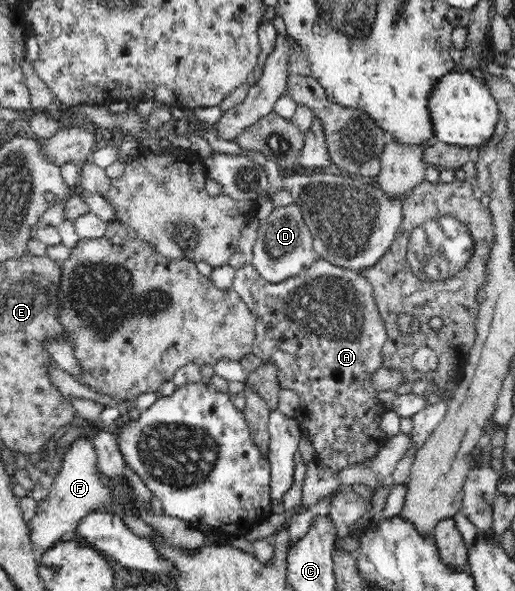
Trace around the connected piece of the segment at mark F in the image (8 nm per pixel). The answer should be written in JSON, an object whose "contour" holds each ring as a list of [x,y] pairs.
{"contour":[[[91,436],[77,437],[64,450],[61,470],[54,478],[46,498],[39,502],[36,513],[27,522],[33,549],[41,548],[47,551],[58,541],[71,537],[81,518],[92,513],[98,505],[105,505],[106,501],[110,500],[109,491],[101,482],[97,462],[97,453]]]}

